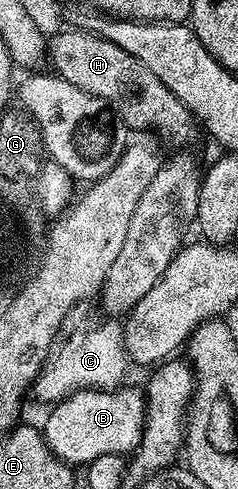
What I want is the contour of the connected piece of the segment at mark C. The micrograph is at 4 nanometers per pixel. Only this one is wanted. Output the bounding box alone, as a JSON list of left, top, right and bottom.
[32,320,131,403]

